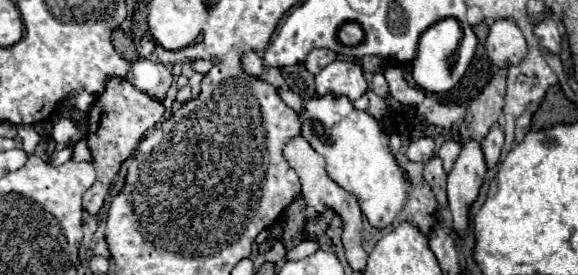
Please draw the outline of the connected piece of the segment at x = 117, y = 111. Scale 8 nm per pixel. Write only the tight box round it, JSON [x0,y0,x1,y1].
[84,77,164,215]

